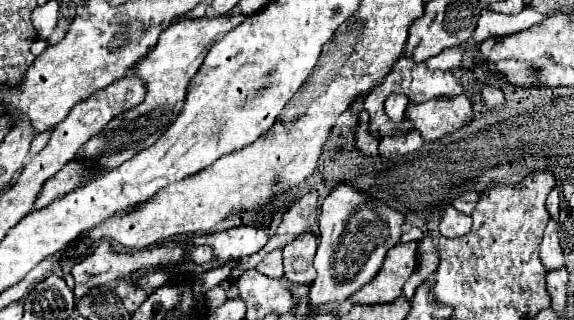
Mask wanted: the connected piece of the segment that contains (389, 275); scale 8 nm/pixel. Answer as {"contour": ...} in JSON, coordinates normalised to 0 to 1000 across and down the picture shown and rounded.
{"contour":[[[726,756],[685,769],[678,794],[671,800],[664,844],[657,850],[657,869],[650,869],[643,894],[622,906],[622,919],[615,919],[608,944],[611,950],[671,950],[695,931],[706,875],[723,844],[723,806],[726,806]]]}

